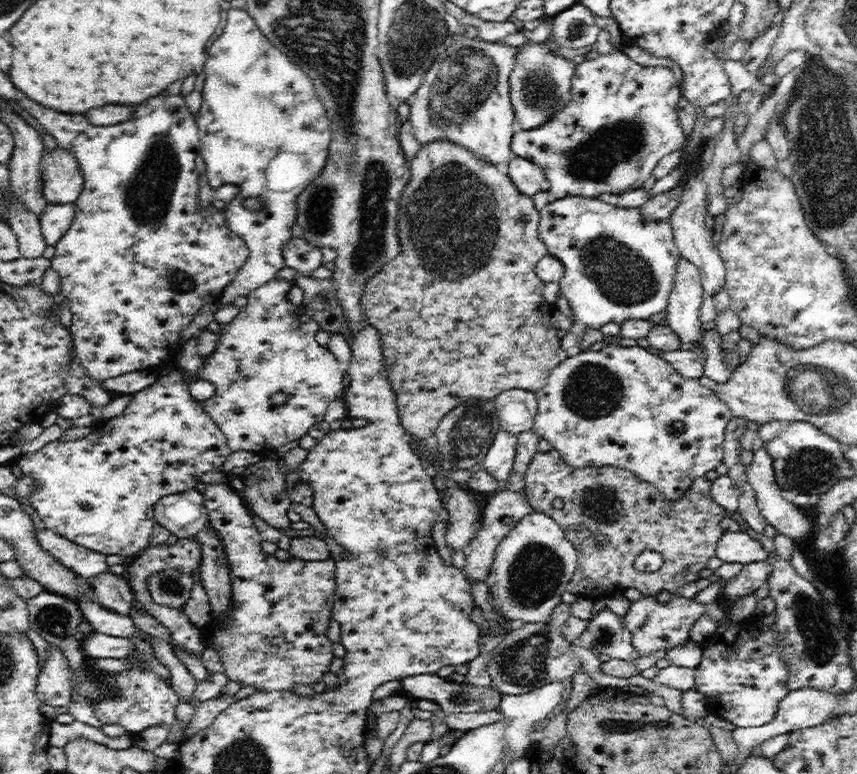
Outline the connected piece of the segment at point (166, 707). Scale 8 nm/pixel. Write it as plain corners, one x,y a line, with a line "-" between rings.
140,655
132,657
129,661
143,662
142,666
145,666
145,669
141,672
136,671
136,669
126,669
121,673
104,673
104,682
121,693
118,693
113,700
104,700
101,704
94,706
97,717
103,724
120,724
132,733
139,733
152,727
164,728
166,741
178,744
184,741
188,736
189,722
178,718
176,714
180,702
179,694
172,689
166,680
151,671

